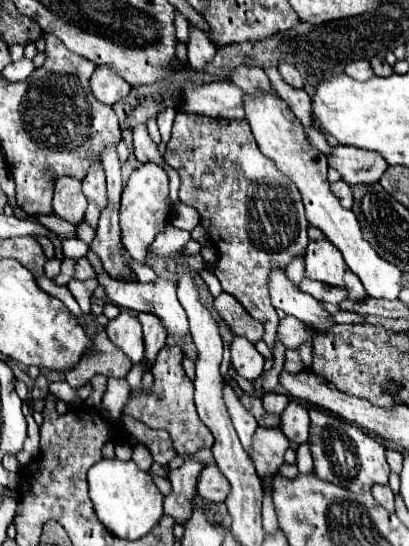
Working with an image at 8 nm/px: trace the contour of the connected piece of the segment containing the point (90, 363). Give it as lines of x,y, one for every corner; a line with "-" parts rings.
98,331
92,335
92,351
88,355
84,355
80,359
80,363
76,363
70,371
66,371
65,381
74,387
80,389
86,383
90,383
90,379
96,373
104,373
106,377
126,377
133,366
130,359
126,359
126,355
122,355
122,351
118,351
118,347
114,347
114,343
108,339
106,331

